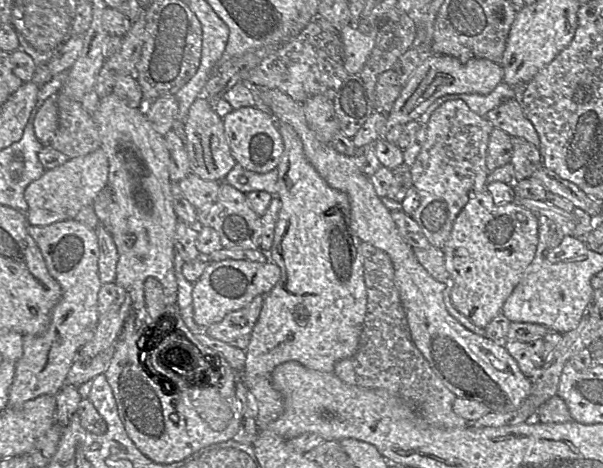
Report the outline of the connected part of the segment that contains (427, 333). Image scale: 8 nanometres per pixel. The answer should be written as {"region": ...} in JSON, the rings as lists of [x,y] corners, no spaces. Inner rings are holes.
{"region":[[[252,87],[262,108],[269,111],[278,123],[288,123],[294,128],[303,143],[306,158],[326,183],[347,194],[352,232],[360,241],[379,248],[391,259],[411,339],[433,373],[456,398],[479,402],[490,413],[505,414],[518,409],[530,394],[532,380],[521,372],[505,349],[504,342],[495,342],[469,331],[447,311],[443,299],[445,285],[436,281],[418,262],[412,248],[401,238],[391,211],[376,194],[370,177],[364,174],[364,147],[359,148],[355,156],[337,152],[317,138],[306,121],[302,104],[278,89]]]}

